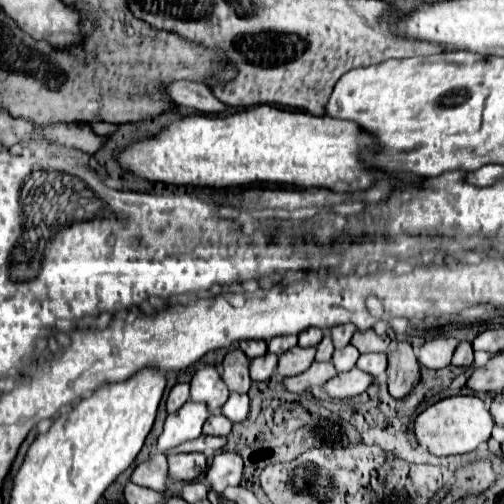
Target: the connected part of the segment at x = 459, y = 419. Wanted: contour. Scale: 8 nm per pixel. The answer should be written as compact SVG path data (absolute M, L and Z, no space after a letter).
M449 396L427 410L423 410L415 418L415 440L419 446L427 446L427 450L435 456L451 456L451 454L467 454L473 452L481 442L487 442L491 436L495 422L485 408L485 402L477 396Z

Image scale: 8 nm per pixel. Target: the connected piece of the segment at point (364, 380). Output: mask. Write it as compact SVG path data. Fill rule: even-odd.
M353 368L349 372L337 374L335 378L327 380L321 388L331 396L331 398L353 398L363 394L371 386L373 378L361 372L359 368Z

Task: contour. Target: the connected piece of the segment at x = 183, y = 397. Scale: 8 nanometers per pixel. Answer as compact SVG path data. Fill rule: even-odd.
M175 384L167 398L167 412L177 412L189 400L189 384Z

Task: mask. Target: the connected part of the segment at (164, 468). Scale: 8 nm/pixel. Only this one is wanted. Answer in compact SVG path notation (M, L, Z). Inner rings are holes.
M155 454L151 460L139 464L131 476L133 484L153 488L159 492L167 490L167 480L169 480L169 466L165 454Z

